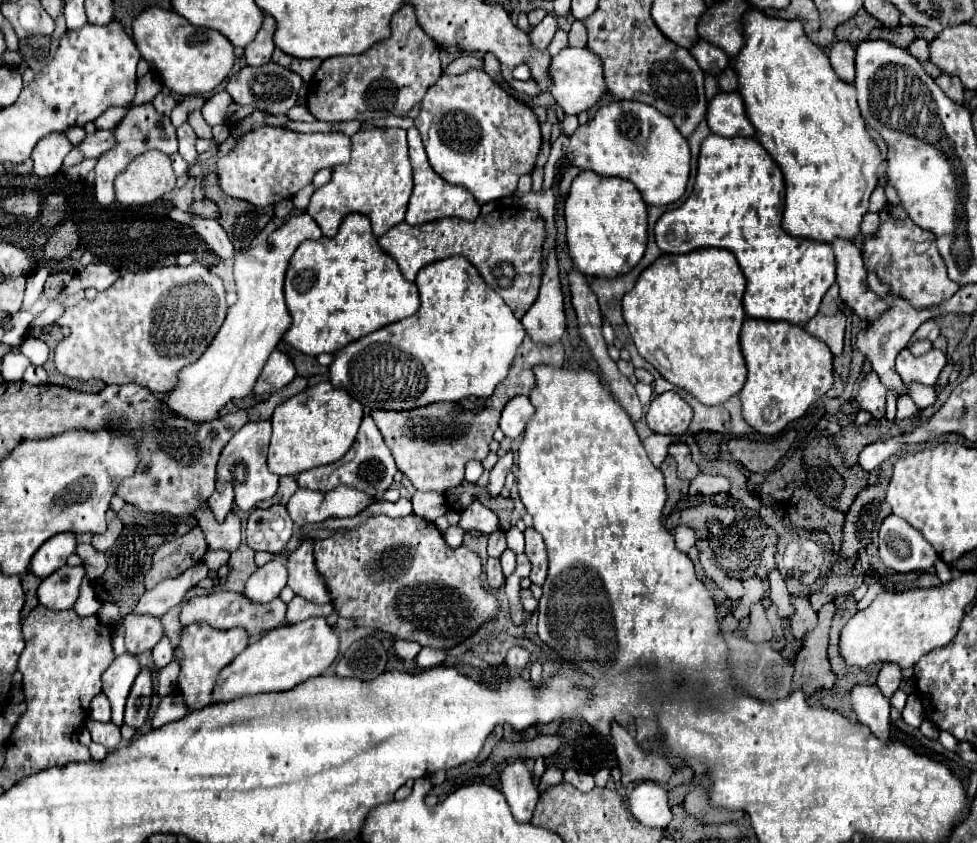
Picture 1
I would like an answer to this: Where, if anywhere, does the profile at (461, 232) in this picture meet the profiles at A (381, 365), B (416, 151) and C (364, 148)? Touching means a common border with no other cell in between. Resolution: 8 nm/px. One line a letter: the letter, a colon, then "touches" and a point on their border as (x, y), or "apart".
A: touches (479, 275)
B: touches (442, 217)
C: touches (390, 227)

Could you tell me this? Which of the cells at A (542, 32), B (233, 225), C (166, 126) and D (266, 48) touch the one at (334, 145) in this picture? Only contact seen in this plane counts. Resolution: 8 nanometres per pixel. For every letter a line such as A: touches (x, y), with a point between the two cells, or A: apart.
A: apart
B: touches (236, 197)
C: apart
D: apart

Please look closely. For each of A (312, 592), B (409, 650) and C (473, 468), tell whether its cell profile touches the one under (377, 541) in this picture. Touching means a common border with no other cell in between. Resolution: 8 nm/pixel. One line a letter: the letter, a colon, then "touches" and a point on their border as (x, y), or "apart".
A: touches (319, 572)
B: touches (412, 640)
C: apart

